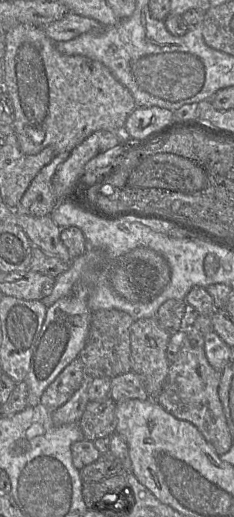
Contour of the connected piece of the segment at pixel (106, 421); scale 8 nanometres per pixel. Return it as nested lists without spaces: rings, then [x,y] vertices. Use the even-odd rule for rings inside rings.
[[[110,398],[99,402],[88,402],[78,423],[84,440],[94,442],[110,437],[116,432],[116,403]]]

